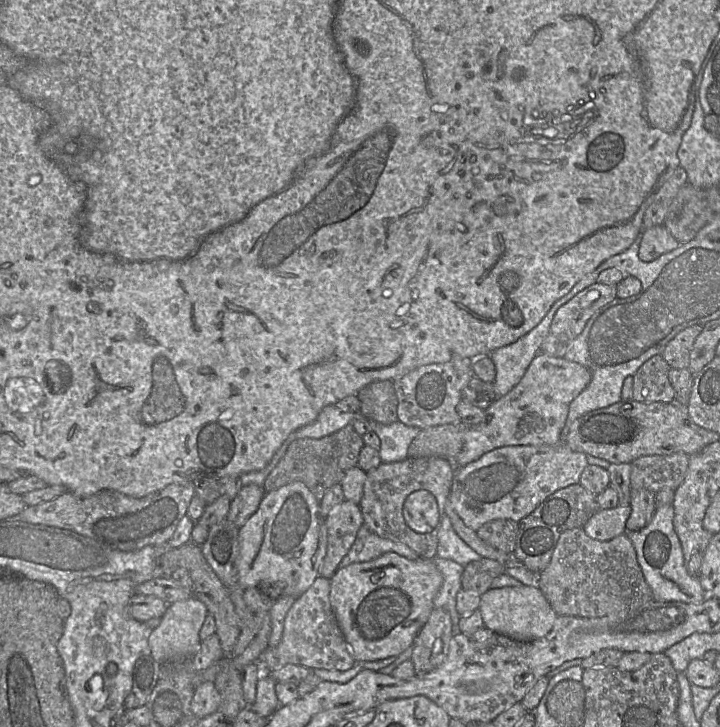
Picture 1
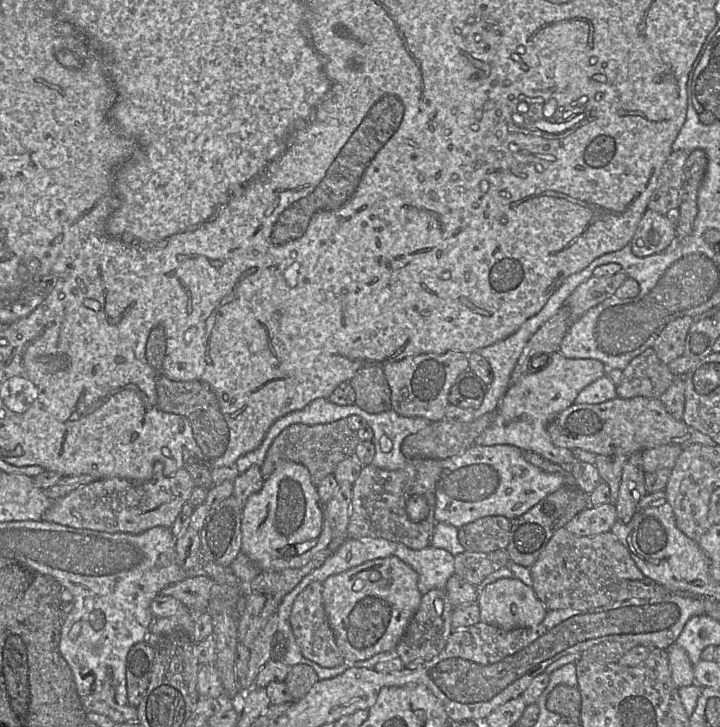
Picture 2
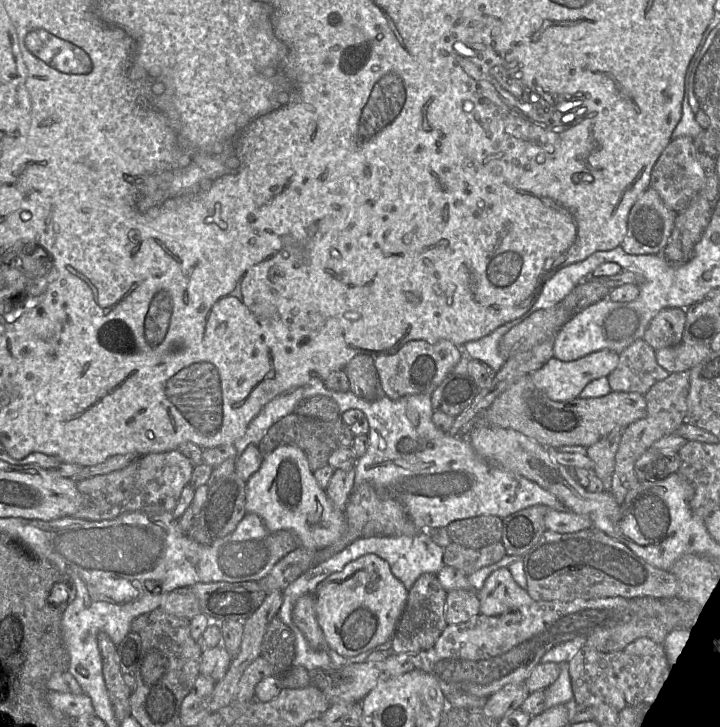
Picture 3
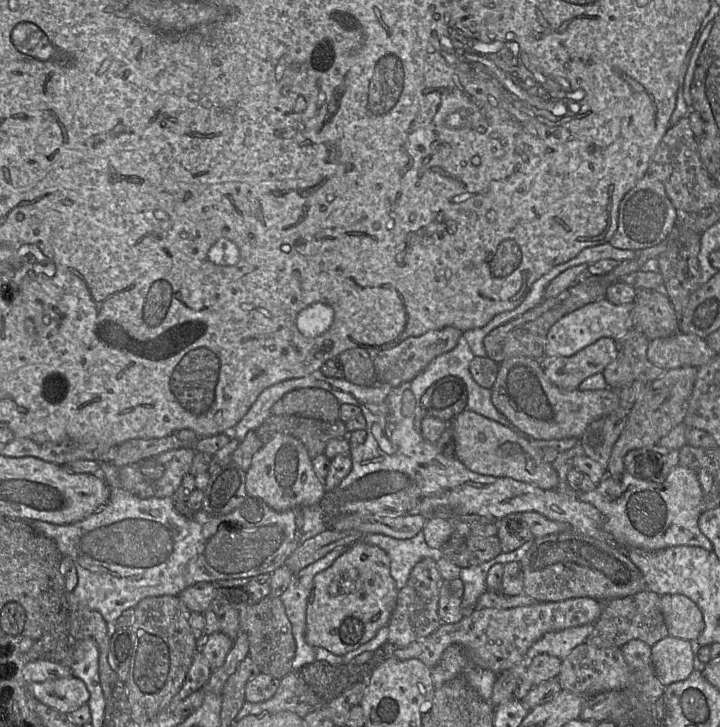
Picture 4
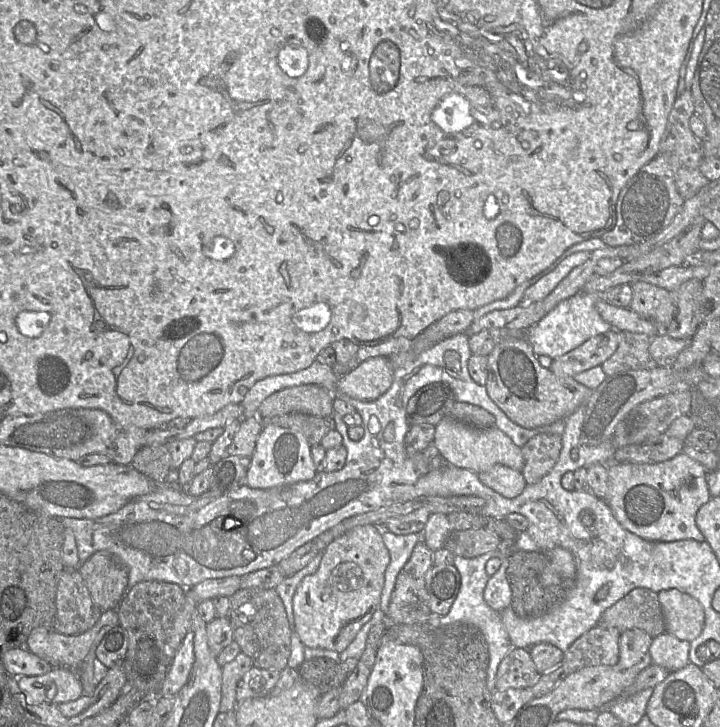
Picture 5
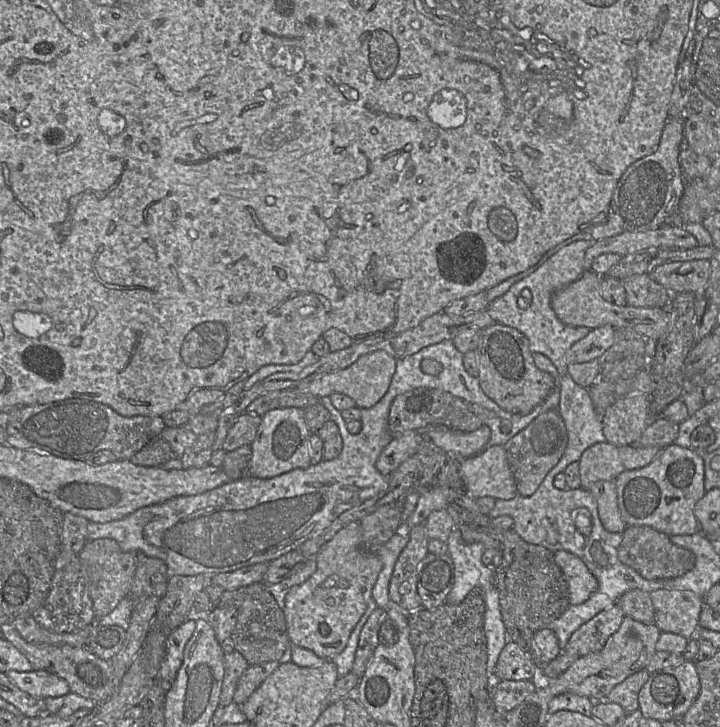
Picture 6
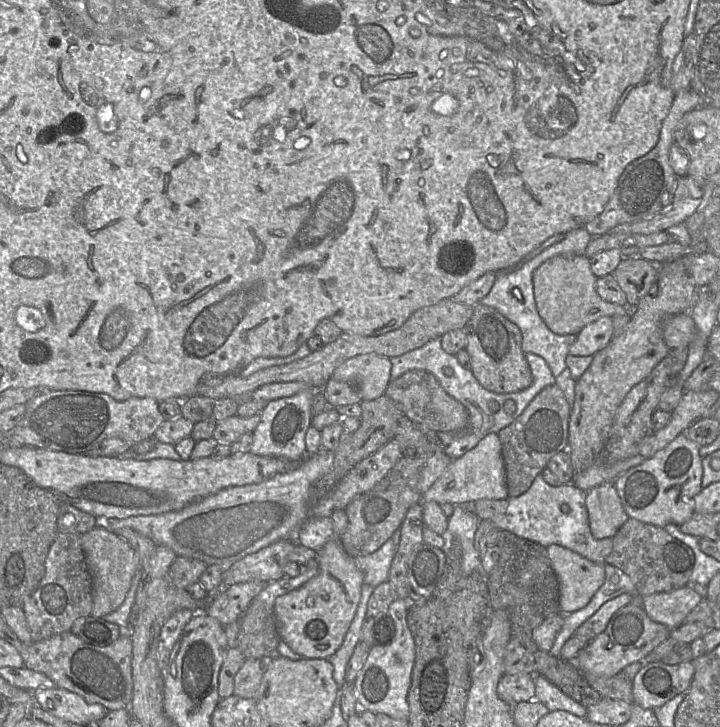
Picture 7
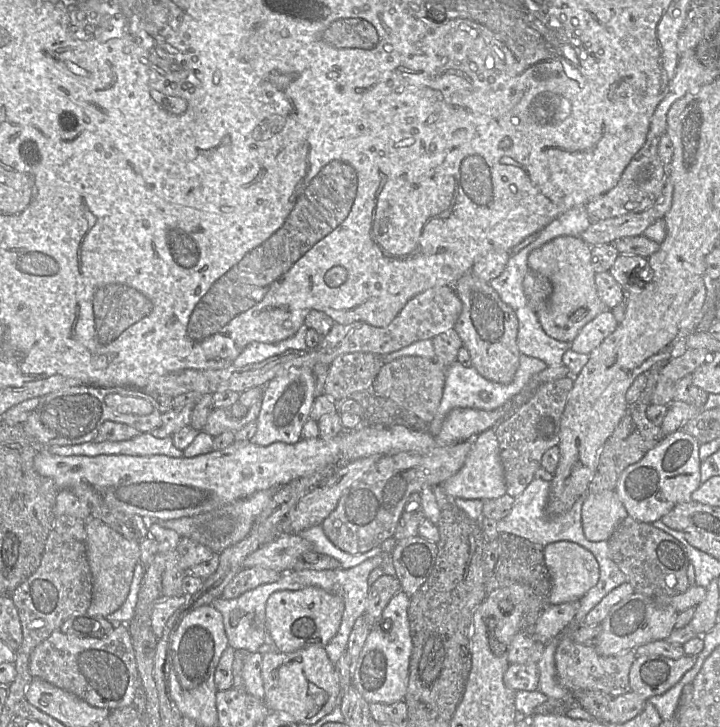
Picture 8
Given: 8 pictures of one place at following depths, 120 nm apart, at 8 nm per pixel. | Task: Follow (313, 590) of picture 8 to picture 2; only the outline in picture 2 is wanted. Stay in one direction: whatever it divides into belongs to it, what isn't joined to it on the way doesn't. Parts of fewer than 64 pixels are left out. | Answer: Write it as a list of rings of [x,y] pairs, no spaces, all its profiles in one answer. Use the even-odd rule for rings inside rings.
[[[396,556],[367,561],[323,582],[325,612],[345,661],[367,660],[393,650],[419,608],[418,573]]]

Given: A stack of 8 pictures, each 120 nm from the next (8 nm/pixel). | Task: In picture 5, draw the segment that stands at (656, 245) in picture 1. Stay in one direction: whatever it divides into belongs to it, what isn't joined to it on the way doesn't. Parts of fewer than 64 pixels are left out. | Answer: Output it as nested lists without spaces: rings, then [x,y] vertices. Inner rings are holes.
[[[659,153],[622,189],[616,204],[616,224],[600,238],[610,247],[634,245],[651,239],[673,221],[684,201],[678,192],[667,157]]]

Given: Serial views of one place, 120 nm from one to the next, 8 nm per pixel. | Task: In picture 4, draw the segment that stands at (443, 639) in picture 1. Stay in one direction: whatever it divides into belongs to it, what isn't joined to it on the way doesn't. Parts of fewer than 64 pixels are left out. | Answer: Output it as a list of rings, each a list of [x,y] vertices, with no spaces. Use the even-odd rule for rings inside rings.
[[[424,558],[413,567],[406,585],[398,591],[396,605],[387,624],[389,643],[406,647],[439,628],[442,624],[438,614],[442,580],[436,561],[432,558]]]

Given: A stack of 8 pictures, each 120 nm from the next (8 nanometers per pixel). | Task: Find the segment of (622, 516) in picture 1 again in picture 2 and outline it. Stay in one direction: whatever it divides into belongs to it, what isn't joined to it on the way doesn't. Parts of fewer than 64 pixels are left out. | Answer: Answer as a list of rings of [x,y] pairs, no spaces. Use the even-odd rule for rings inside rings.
[[[615,503],[589,506],[575,515],[565,526],[577,536],[593,536],[611,531],[618,520]]]

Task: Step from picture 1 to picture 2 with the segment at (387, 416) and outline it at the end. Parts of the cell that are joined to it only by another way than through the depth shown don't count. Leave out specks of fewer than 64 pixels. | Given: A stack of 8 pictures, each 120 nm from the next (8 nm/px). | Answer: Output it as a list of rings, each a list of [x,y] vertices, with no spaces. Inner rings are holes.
[[[381,367],[358,369],[350,383],[355,391],[355,404],[362,410],[377,414],[392,409],[391,390]]]

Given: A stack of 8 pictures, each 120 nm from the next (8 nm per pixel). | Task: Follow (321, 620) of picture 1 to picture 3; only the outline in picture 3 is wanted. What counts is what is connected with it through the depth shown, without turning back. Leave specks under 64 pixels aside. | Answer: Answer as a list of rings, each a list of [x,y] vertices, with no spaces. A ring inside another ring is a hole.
[[[313,593],[302,595],[294,604],[292,619],[303,633],[311,648],[327,652],[329,647],[319,626],[315,605],[316,600]]]

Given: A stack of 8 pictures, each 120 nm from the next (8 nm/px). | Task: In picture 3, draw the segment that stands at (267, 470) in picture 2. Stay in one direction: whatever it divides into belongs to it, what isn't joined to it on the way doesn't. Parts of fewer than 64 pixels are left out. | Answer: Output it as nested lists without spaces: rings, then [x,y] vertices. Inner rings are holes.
[[[296,413],[284,416],[275,422],[258,443],[262,458],[269,455],[274,449],[282,445],[297,446],[304,451],[308,458],[312,472],[328,464],[330,455],[338,448],[351,447],[355,435],[350,427],[341,418],[336,421],[322,421]]]

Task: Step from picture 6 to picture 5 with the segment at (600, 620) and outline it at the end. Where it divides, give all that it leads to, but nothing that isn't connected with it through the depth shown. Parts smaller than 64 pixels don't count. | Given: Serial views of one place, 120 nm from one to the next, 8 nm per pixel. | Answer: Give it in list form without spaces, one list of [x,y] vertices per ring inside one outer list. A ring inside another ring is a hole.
[[[596,625],[564,652],[562,666],[571,674],[589,666],[617,664],[620,634],[616,628]]]

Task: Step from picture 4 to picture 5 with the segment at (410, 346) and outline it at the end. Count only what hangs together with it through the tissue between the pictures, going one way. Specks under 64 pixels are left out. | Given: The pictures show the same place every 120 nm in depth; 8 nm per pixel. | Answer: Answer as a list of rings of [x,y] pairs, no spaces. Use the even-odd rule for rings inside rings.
[[[455,310],[427,327],[412,339],[410,349],[388,357],[394,369],[411,364],[422,352],[446,338],[468,333],[474,321],[474,313],[475,310]]]

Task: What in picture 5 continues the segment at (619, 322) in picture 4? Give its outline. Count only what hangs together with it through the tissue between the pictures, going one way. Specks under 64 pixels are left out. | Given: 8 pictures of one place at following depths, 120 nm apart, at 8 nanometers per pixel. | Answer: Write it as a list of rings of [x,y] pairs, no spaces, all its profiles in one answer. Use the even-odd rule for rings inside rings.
[[[581,290],[560,302],[538,323],[527,330],[525,338],[531,344],[541,366],[549,369],[553,359],[577,348],[588,339],[612,329],[596,308],[596,302],[600,297],[600,294],[588,294]]]

